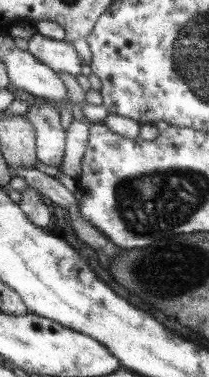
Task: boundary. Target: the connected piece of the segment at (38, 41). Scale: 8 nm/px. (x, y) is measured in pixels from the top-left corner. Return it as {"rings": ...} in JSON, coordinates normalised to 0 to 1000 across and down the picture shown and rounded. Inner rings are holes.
{"rings":[[[172,90],[139,103],[129,135],[268,191],[311,188],[359,204],[388,194],[373,135],[330,111]]]}

